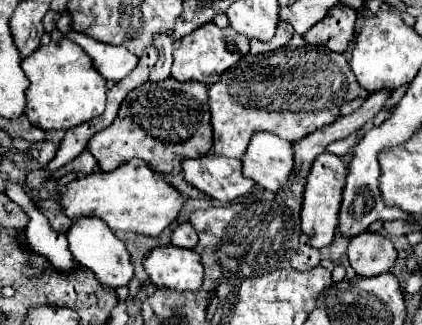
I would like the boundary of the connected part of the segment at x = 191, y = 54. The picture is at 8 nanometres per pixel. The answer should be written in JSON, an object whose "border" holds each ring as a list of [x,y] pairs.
{"border":[[[215,22],[203,24],[203,28],[197,28],[195,32],[187,34],[185,38],[179,40],[175,46],[173,54],[173,66],[171,66],[171,76],[179,82],[187,80],[197,80],[203,84],[215,84],[225,70],[229,70],[241,56],[249,52],[249,38],[235,32],[231,26],[219,28]]]}

